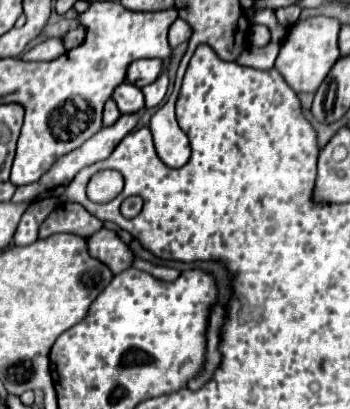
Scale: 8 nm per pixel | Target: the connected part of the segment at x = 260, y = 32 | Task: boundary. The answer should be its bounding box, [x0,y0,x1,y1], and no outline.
[251,26,271,46]

